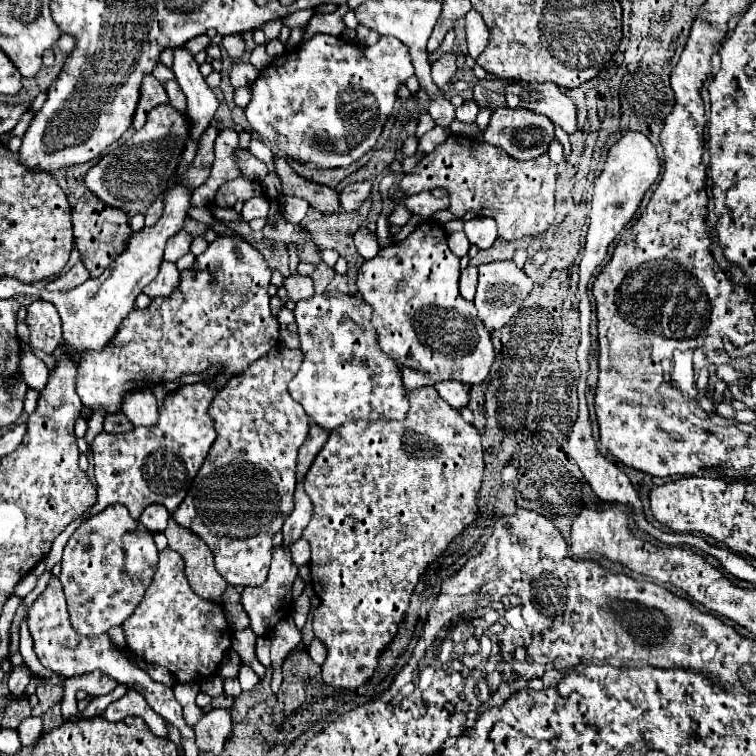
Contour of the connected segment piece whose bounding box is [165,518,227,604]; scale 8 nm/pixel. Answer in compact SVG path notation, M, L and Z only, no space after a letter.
M173 518L169 520L165 536L169 540L169 548L181 554L187 580L195 588L195 592L199 592L201 598L223 604L223 592L227 590L227 582L217 574L209 546L191 530L179 528Z

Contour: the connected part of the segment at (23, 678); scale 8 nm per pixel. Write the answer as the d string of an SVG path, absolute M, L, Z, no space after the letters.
M15 666L11 676L9 676L9 692L11 692L11 696L21 696L27 684L29 684L29 670Z

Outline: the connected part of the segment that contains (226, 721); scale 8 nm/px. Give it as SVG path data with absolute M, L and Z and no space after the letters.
M211 708L207 714L203 714L203 720L193 726L197 748L201 752L219 754L223 750L233 726L231 712L231 708Z

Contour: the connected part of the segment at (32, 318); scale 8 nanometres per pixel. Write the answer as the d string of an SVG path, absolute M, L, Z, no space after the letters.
M35 300L27 308L25 322L31 332L31 346L53 354L61 342L61 322L55 306L45 300Z

